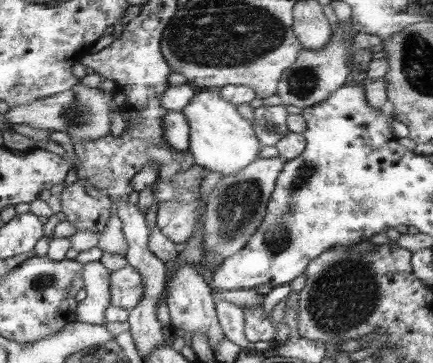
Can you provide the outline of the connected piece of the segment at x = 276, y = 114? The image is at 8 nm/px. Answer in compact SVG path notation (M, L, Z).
M283 105L257 107L255 109L255 134L263 141L263 146L275 146L288 135L287 113Z

